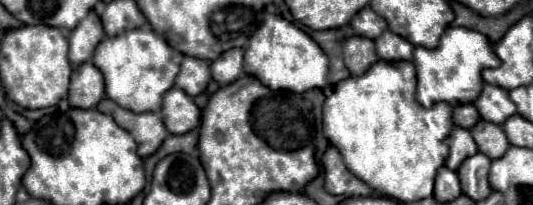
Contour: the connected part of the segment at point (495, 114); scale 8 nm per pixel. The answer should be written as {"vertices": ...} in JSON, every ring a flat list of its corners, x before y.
{"vertices":[[485,84,479,98,475,100,475,106,483,120,489,120,493,124,503,124,509,116,517,112,515,104,509,100,509,92,505,88]]}

